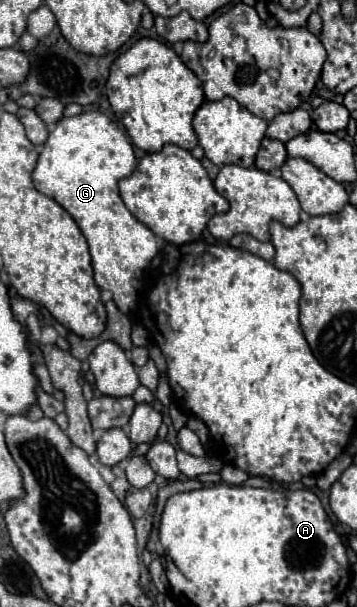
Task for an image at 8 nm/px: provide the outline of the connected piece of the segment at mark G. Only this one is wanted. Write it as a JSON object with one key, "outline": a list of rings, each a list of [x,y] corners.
{"outline":[[[92,110],[62,118],[56,124],[32,174],[36,190],[56,200],[82,230],[92,256],[94,282],[114,294],[114,302],[124,314],[136,310],[142,272],[158,254],[154,232],[130,214],[118,192],[118,180],[130,176],[134,168],[136,156],[122,127],[102,112]]]}

